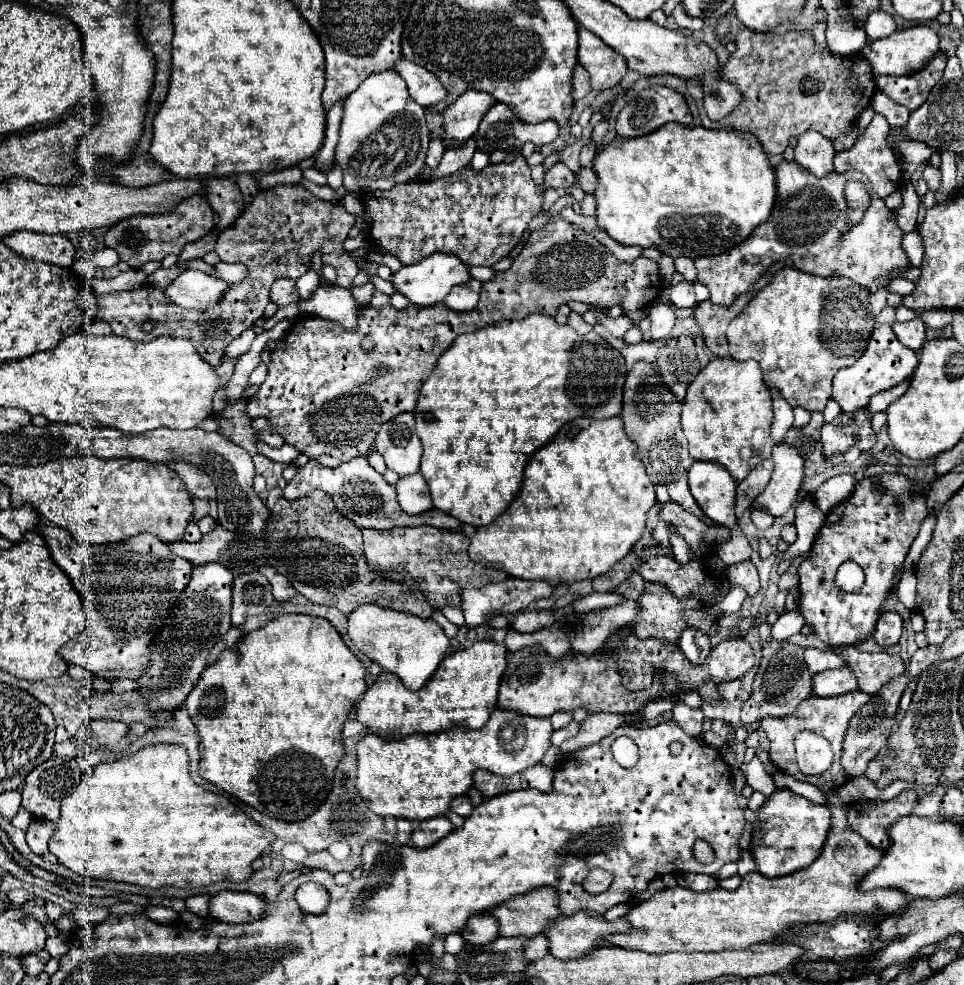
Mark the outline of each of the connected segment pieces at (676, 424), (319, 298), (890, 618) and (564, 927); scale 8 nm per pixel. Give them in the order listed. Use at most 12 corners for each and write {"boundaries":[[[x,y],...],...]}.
{"boundaries":[[[633,364],[621,418],[653,484],[693,460],[681,402],[657,364]],[[319,286],[301,316],[321,316],[355,326],[357,302],[351,290]],[[881,612],[873,640],[879,646],[893,646],[903,632],[897,612]],[[595,912],[561,914],[543,934],[549,954],[593,952],[601,936],[627,930]]]}

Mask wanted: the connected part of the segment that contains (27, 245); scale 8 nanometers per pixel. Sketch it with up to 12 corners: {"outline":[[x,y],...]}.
{"outline":[[15,232],[3,240],[23,258],[75,262],[63,234]]}

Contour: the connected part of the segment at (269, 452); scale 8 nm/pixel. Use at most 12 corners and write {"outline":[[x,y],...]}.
{"outline":[[267,444],[257,446],[263,456],[275,462],[289,464],[299,456],[295,448],[284,444],[272,448]]}

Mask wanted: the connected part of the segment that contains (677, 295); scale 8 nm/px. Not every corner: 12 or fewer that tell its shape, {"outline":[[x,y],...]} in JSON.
{"outline":[[669,284],[669,302],[677,308],[697,306],[693,284]]}

